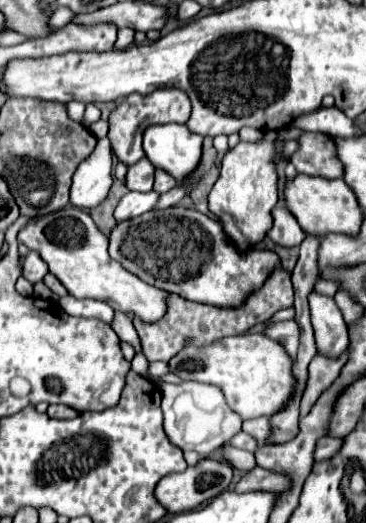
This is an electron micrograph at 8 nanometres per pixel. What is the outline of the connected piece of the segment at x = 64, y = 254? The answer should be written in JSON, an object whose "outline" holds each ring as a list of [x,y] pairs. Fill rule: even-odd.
{"outline":[[[66,205],[60,211],[48,213],[20,229],[18,241],[30,251],[38,251],[46,261],[52,275],[68,289],[76,299],[98,299],[108,303],[114,311],[122,311],[146,323],[156,323],[168,313],[168,293],[154,289],[134,273],[126,271],[118,261],[108,255],[108,237],[98,231],[92,217],[74,205]]]}

